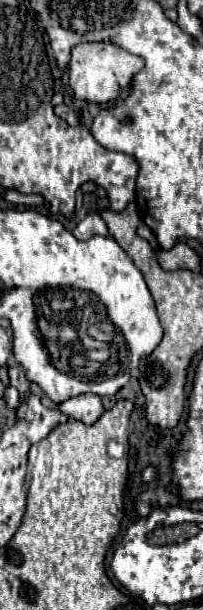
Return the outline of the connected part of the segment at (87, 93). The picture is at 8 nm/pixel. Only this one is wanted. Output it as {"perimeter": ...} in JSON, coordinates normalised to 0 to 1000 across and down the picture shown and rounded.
{"perimeter":[[[394,70],[355,80],[355,97],[335,107],[345,120],[345,143],[384,162],[463,166],[463,169],[532,169],[562,166],[591,149],[611,149],[650,126],[709,113],[709,100],[680,90],[611,84],[552,70]]]}

